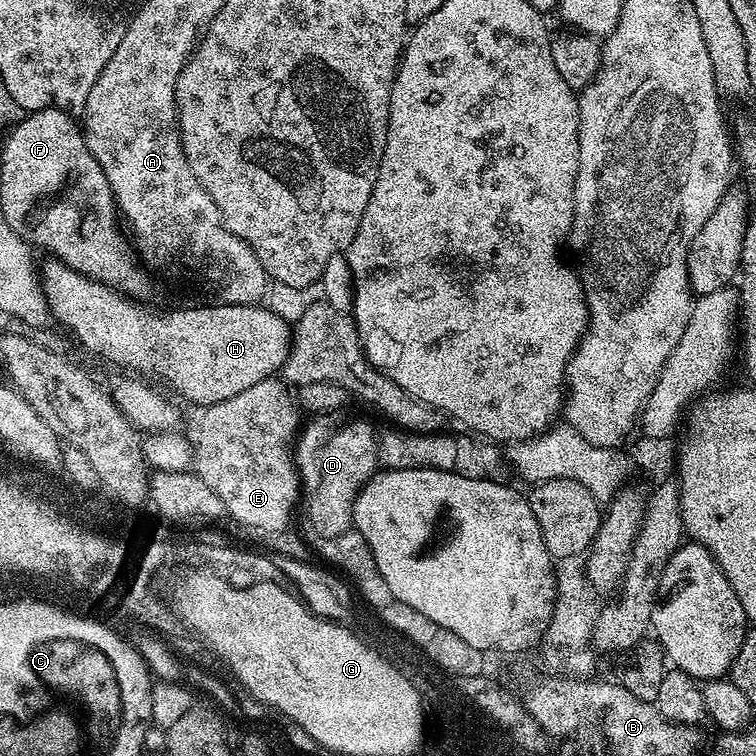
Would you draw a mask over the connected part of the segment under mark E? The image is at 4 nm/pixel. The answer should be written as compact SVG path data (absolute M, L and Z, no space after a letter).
M269 378L258 382L254 386L250 386L250 390L242 390L242 394L234 394L234 398L226 398L226 402L207 405L207 407L203 409L203 412L204 417L200 420L200 437L194 440L194 471L196 475L204 479L206 486L210 486L210 490L214 490L214 494L218 494L218 498L222 498L225 513L227 513L229 517L232 515L245 529L250 530L254 524L287 529L289 525L293 523L291 522L292 511L295 510L296 504L298 508L298 501L302 496L300 478L296 471L296 462L294 459L294 445L298 439L298 433L302 428L302 419L300 420L300 416L302 417L302 409L300 405L296 403L289 385L285 384L283 379Z

